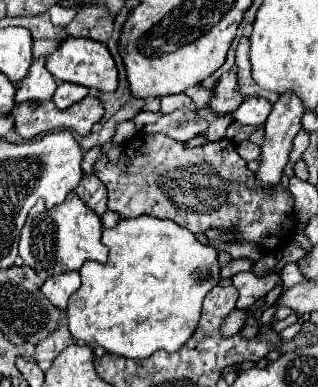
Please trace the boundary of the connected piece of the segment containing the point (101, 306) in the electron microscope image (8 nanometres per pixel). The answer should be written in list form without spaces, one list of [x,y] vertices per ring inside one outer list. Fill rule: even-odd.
[[[147,215],[121,219],[115,227],[103,229],[103,243],[109,247],[107,263],[85,261],[79,269],[81,287],[69,297],[67,317],[71,335],[89,345],[97,343],[109,353],[131,359],[145,359],[157,349],[169,353],[177,351],[195,333],[207,291],[219,283],[217,249],[201,245],[189,229],[183,229],[173,221],[159,221]]]

